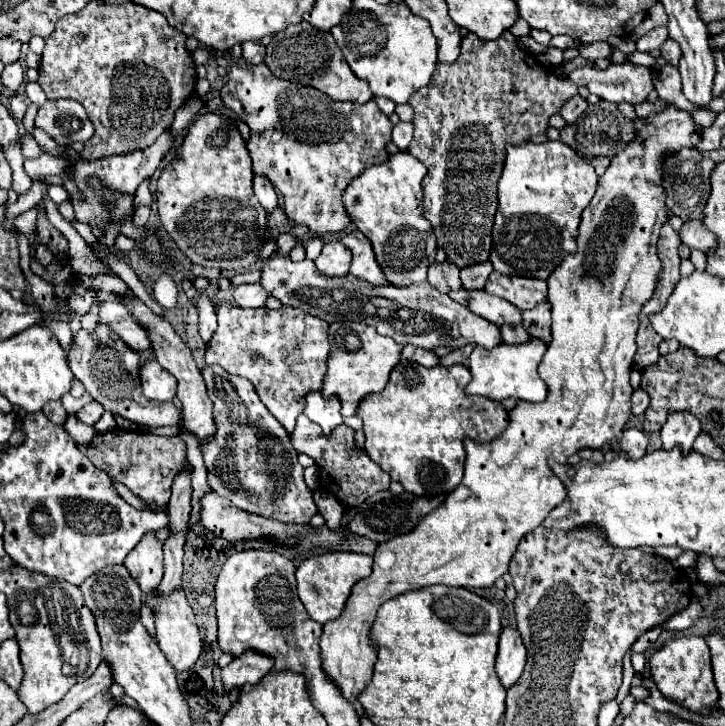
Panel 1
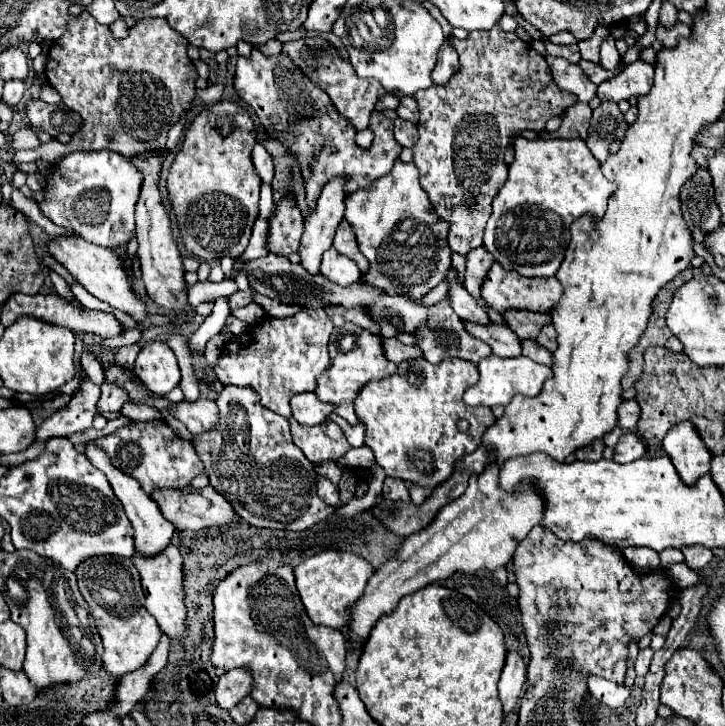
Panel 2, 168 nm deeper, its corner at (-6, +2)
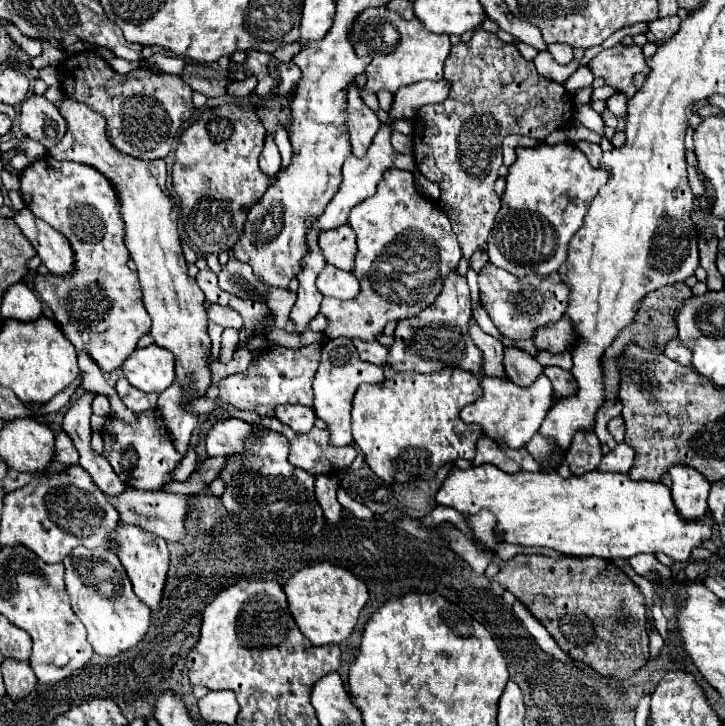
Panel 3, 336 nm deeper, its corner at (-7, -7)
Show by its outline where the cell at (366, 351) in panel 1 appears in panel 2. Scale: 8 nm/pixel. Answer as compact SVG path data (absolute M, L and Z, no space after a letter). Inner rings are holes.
M345 324L341 328L335 328L331 334L329 342L329 366L327 370L317 378L317 388L315 394L321 402L327 402L333 406L335 414L345 418L351 426L355 426L359 420L353 410L353 400L367 384L367 380L381 380L391 376L397 370L397 364L389 362L383 358L383 346L381 346L381 336L373 336L369 330L363 330L355 324Z

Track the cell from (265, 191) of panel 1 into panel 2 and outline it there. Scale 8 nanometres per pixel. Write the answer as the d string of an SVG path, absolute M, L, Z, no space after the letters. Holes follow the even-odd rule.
M255 144L255 148L253 148L253 164L255 164L261 180L269 184L273 180L273 158L261 144Z

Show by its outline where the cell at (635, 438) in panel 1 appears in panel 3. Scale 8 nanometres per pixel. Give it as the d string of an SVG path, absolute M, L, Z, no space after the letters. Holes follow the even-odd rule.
M620 443L616 445L608 455L602 457L598 471L612 471L612 473L628 473L632 463L634 463L636 453L632 451L632 447L628 443Z

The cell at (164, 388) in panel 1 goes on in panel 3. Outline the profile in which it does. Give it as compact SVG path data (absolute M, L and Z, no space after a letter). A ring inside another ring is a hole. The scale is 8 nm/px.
M156 343L134 351L122 367L130 385L144 393L160 395L160 391L166 391L176 379L172 353L164 351L164 347L156 347Z

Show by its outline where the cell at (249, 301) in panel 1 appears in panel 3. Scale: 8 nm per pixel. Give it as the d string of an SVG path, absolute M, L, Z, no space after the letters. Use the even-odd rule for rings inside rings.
M210 305L208 307L208 319L220 327L236 327L236 329L244 327L240 313L230 309L230 307L222 307L222 305Z

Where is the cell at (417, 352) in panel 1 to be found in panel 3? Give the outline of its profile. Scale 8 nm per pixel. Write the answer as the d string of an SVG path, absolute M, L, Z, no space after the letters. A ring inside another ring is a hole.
M352 339L352 343L356 345L360 357L364 361L370 361L374 365L380 365L382 369L392 369L388 363L388 347L380 345L378 341L360 341L360 339Z

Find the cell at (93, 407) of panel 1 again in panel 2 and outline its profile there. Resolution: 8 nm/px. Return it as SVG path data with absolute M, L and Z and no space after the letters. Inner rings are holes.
M103 382L101 384L101 400L97 404L97 410L99 412L119 412L121 406L129 400L129 392L117 384L111 384L111 382Z

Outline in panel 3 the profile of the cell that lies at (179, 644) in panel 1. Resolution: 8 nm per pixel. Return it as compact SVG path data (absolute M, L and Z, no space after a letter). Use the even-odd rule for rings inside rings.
M120 523L120 527L112 535L112 539L118 543L116 555L120 557L128 577L134 577L132 579L134 593L140 597L140 601L144 605L148 605L152 611L158 611L160 601L162 601L162 593L166 587L168 567L170 567L170 551L166 547L166 541L160 539L158 535L152 535L140 527L136 527L136 525L126 525L126 523Z

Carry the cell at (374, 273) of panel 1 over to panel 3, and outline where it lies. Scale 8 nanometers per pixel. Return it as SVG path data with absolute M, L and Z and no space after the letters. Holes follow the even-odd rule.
M342 225L332 231L324 231L320 237L320 249L326 257L326 261L334 267L340 267L344 271L352 271L354 257L356 257L356 235L352 227Z

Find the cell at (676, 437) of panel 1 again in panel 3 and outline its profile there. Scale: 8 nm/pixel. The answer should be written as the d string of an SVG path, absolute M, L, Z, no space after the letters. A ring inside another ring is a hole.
M676 463L668 473L672 477L672 499L680 517L688 521L704 517L708 513L708 479L704 479L700 471L680 467L680 463Z

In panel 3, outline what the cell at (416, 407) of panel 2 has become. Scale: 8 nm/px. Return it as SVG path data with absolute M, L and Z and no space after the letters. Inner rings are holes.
M464 369L438 373L400 371L380 385L360 385L352 407L352 437L370 469L386 483L434 479L436 471L454 459L474 459L480 427L460 421L460 411L482 395L480 381Z

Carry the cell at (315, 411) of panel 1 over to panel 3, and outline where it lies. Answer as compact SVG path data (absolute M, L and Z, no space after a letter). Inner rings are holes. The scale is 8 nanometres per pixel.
M280 405L280 407L276 407L276 419L290 425L296 433L304 433L304 431L310 431L314 427L316 415L314 415L312 407Z

